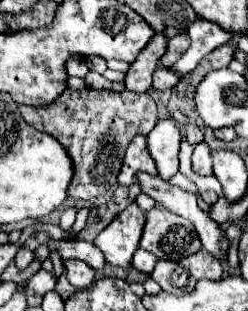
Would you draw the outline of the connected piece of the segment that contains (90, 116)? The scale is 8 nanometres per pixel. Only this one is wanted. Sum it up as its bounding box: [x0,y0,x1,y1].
[21,89,157,201]

